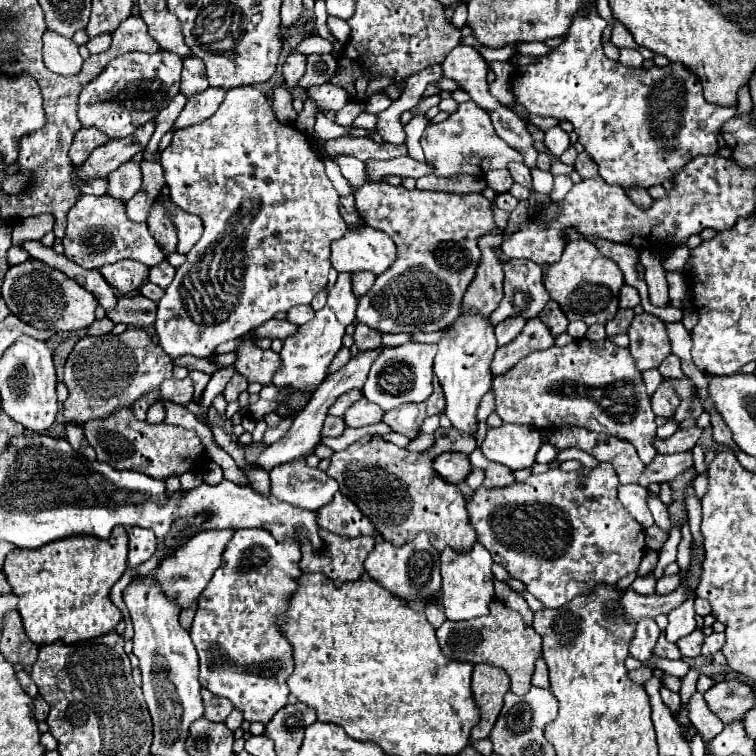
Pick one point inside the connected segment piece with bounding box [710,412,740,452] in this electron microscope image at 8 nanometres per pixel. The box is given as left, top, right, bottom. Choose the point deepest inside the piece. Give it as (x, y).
(721, 435)

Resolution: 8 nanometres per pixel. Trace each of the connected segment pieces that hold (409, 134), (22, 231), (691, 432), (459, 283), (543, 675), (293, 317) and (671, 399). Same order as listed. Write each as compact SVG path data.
M416 116L404 126L404 132L406 132L406 142L404 144L408 148L408 156L412 156L416 160L424 160L424 152L420 148L420 136L422 136L426 126L428 126L428 122L426 122L424 116Z
M38 214L30 218L22 218L13 225L12 244L18 246L24 240L40 240L46 232L52 230L52 216L50 214Z
M688 428L688 430L676 430L670 438L662 440L662 438L654 438L652 446L656 448L658 454L676 454L676 452L684 452L684 450L692 450L700 438L702 430L700 428Z
M384 182L364 184L354 192L354 198L366 226L386 232L398 246L396 262L360 298L358 322L382 334L448 328L460 316L460 300L476 276L478 238L498 228L492 202L482 194L406 190Z
M542 656L536 660L536 672L532 674L532 684L548 688L548 670L546 670L546 662Z
M296 306L288 312L288 320L294 324L304 324L304 322L312 320L312 316L314 316L312 306Z
M660 384L660 388L652 394L652 410L656 416L672 420L678 404L680 398L674 394L674 390L668 384Z

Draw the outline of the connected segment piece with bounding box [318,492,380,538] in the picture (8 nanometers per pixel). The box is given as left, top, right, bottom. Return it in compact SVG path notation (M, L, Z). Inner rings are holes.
M336 492L330 504L318 510L318 524L320 528L332 534L340 534L348 538L356 538L356 536L380 538L376 528L372 528L372 522L366 516L362 516L360 508L356 508L356 504L340 492Z

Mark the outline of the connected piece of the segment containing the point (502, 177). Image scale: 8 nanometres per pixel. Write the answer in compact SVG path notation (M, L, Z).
M508 168L488 172L488 174L486 174L486 182L488 182L488 186L490 186L492 190L496 190L498 194L500 194L500 192L508 192L510 186L514 184L514 180L512 180Z

